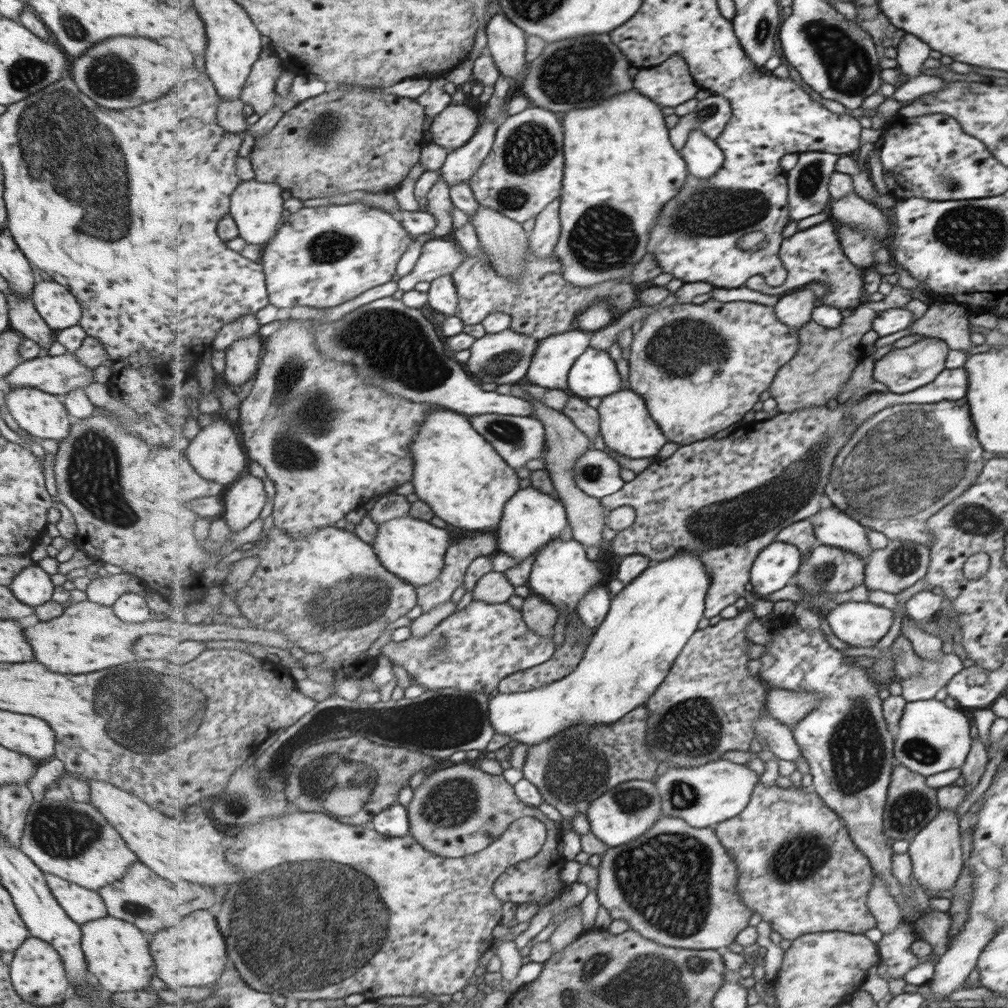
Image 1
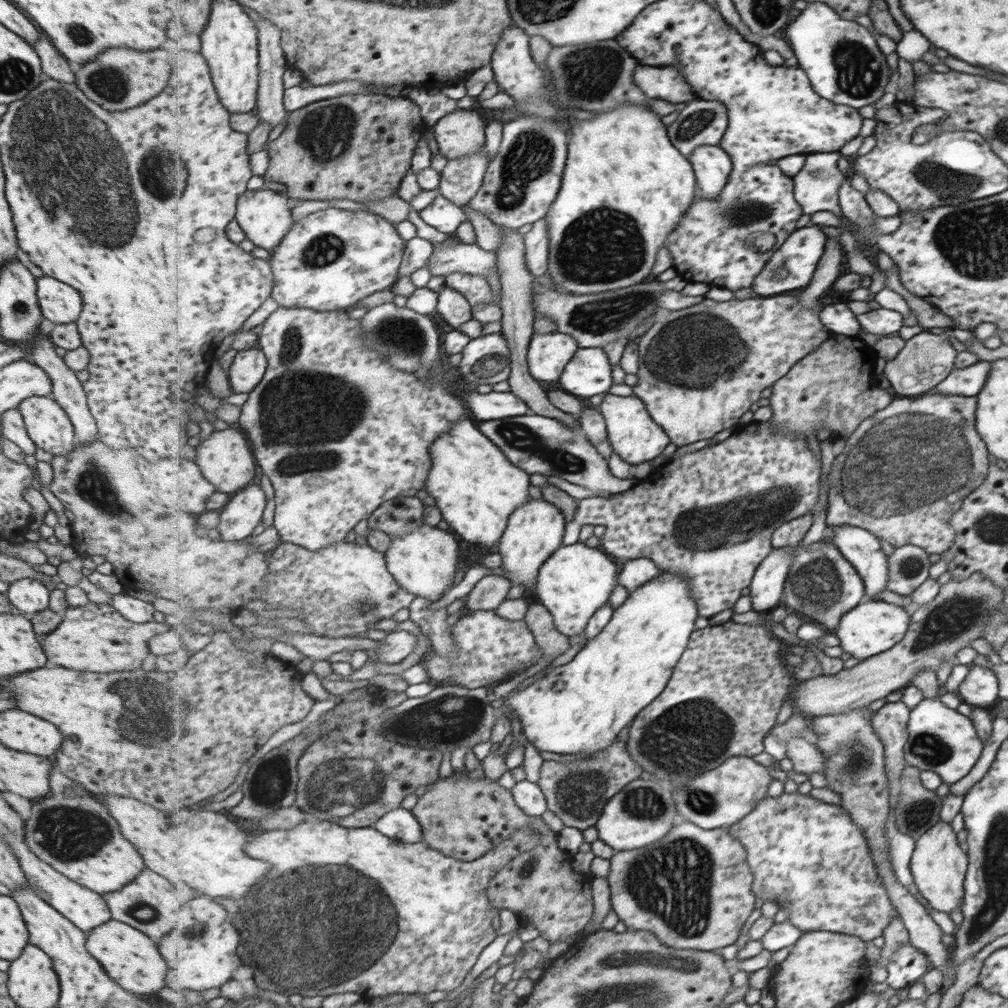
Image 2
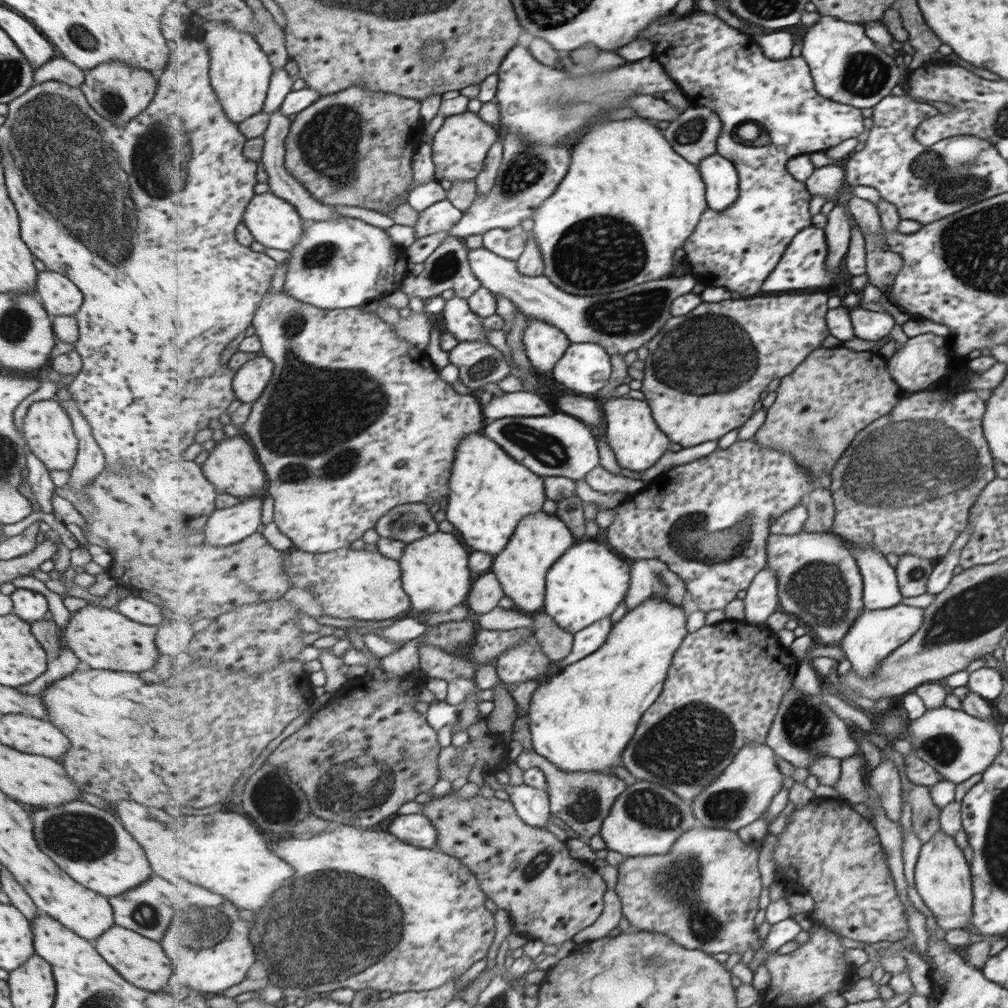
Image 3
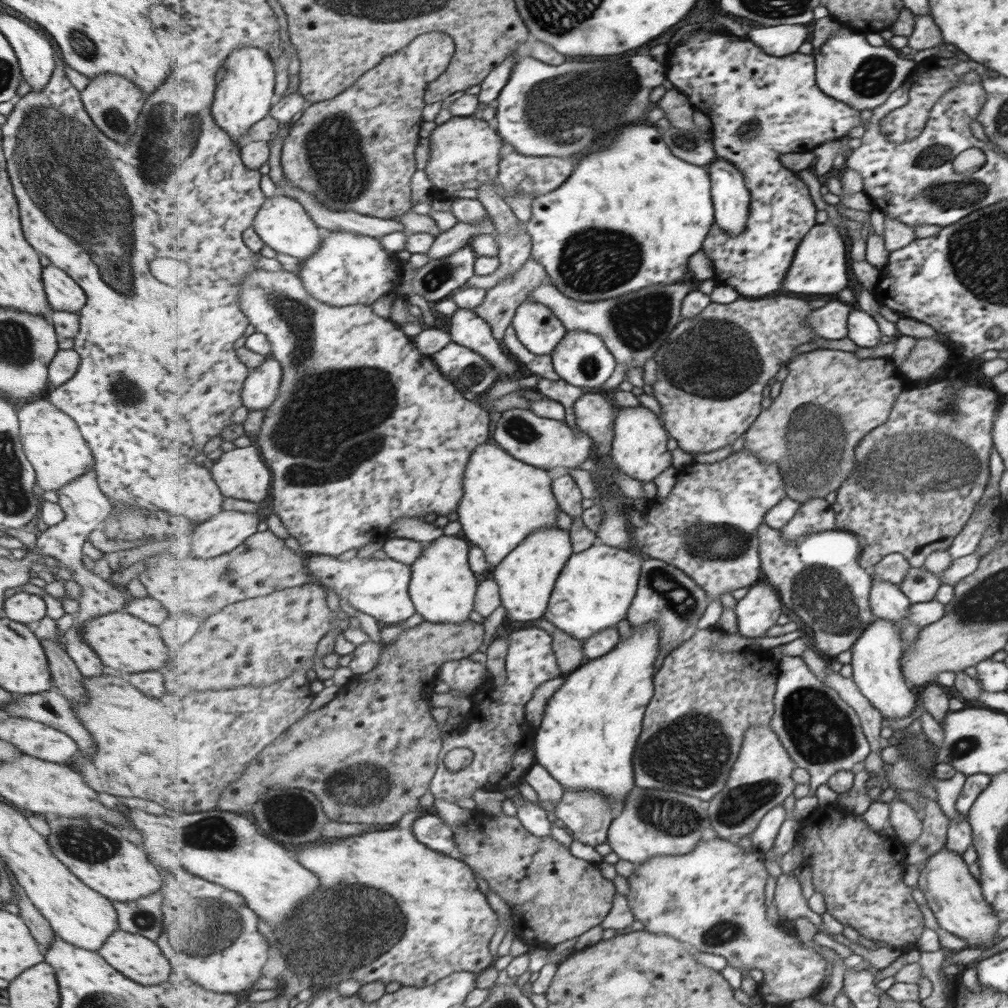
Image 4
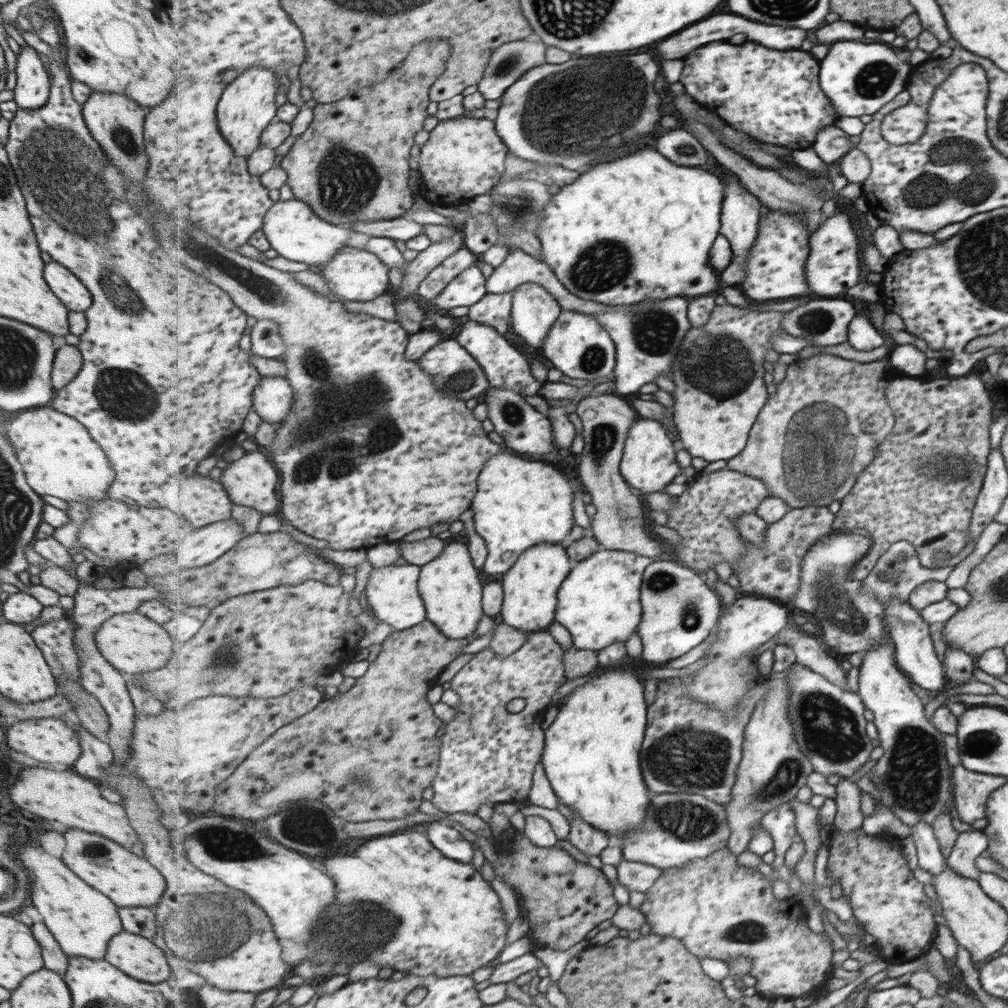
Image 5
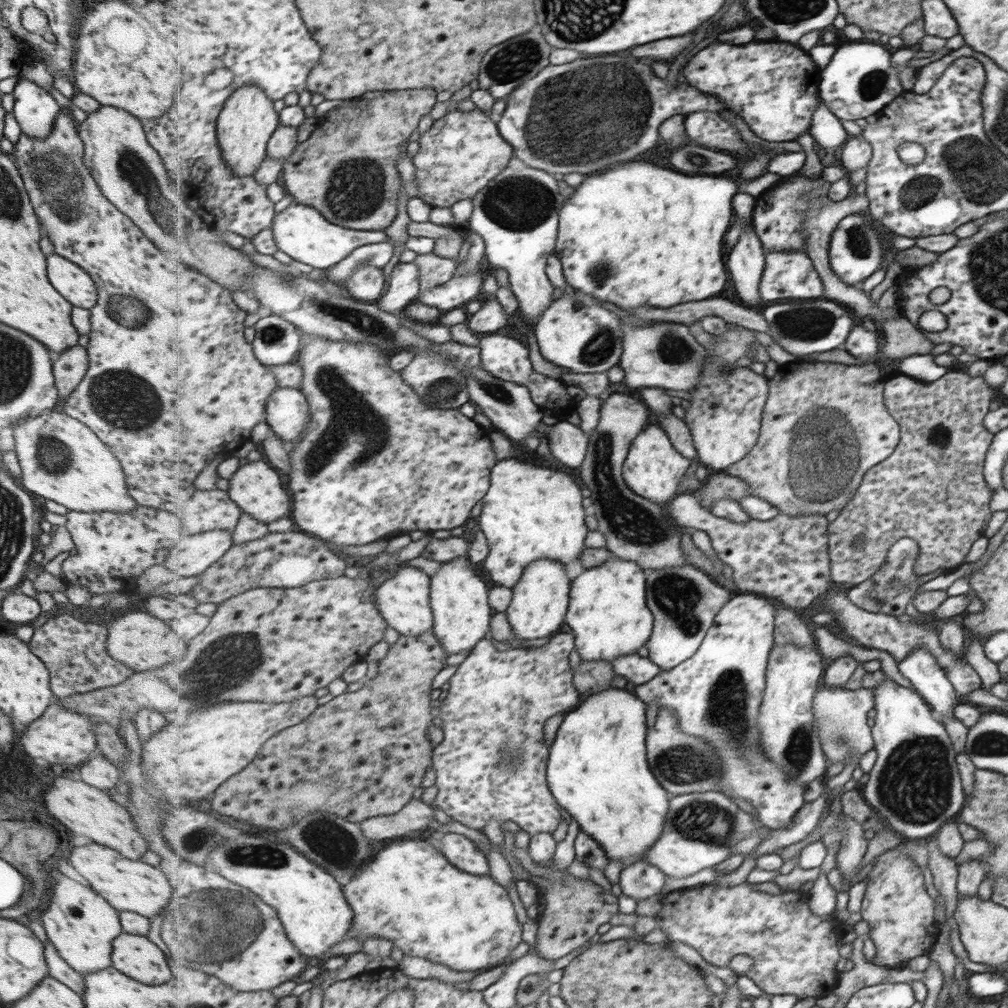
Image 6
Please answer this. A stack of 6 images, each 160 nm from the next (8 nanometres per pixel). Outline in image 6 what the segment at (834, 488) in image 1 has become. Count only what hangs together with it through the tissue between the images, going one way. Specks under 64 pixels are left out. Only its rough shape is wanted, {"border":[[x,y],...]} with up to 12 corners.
{"border":[[902,374],[900,440],[828,526],[834,582],[906,536],[918,575],[965,564],[993,520],[1000,389]]}

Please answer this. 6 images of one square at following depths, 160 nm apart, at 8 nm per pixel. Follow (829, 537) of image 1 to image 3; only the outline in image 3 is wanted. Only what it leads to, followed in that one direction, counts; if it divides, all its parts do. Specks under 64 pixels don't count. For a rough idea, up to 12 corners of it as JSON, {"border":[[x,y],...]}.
{"border":[[853,545],[864,577],[864,607],[900,603],[895,568],[874,549]]}

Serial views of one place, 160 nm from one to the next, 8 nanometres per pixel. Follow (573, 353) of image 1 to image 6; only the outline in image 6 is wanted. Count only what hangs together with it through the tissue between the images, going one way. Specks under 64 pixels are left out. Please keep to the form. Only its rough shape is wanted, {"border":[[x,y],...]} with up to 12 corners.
{"border":[[509,167],[468,224],[535,326],[567,199],[547,171]]}

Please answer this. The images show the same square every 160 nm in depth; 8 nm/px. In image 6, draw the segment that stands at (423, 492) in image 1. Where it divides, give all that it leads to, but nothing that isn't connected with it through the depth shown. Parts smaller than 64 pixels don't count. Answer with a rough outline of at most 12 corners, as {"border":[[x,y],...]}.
{"border":[[511,456],[477,522],[483,567],[513,588],[569,564],[590,528],[579,484]]}

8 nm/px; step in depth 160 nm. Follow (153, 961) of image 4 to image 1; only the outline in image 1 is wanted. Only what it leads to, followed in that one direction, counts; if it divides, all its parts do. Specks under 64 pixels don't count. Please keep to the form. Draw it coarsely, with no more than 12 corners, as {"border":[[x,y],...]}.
{"border":[[80,924],[87,974],[106,995],[158,987],[137,928]]}

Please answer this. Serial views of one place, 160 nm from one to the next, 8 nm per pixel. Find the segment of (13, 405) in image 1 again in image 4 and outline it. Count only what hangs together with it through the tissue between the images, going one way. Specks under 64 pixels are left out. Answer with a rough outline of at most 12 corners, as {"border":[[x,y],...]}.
{"border":[[47,396],[18,405],[22,451],[41,490],[94,468],[69,416]]}

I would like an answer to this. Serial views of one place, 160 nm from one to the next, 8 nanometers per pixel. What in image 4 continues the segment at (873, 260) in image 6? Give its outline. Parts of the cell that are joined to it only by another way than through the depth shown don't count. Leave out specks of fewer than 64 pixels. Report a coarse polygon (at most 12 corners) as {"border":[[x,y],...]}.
{"border":[[816,224],[796,252],[784,292],[837,294],[847,286],[845,246]]}

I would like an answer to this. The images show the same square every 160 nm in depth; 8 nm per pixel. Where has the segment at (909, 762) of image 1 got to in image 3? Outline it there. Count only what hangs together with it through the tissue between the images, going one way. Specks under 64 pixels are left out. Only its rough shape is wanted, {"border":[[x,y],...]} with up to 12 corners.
{"border":[[941,705],[910,720],[917,758],[953,784],[1003,748],[997,720]]}

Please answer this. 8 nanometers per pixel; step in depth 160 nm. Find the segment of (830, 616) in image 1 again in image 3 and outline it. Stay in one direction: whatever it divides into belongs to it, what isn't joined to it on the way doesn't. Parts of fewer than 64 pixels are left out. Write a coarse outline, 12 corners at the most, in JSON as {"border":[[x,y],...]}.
{"border":[[901,603],[865,609],[837,645],[870,677],[925,620]]}

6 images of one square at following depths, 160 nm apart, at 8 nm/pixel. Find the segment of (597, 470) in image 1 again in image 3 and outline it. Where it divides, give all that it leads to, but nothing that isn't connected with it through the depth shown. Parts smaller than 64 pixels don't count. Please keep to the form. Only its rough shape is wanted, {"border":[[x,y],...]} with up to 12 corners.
{"border":[[567,414],[500,419],[485,434],[543,478],[600,464],[596,431]]}

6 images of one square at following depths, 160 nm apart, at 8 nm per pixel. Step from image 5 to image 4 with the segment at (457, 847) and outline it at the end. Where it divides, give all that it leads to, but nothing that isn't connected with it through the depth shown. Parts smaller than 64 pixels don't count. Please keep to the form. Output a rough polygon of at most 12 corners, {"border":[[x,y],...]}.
{"border":[[434,812],[413,824],[415,837],[432,850],[451,854],[455,832]]}

